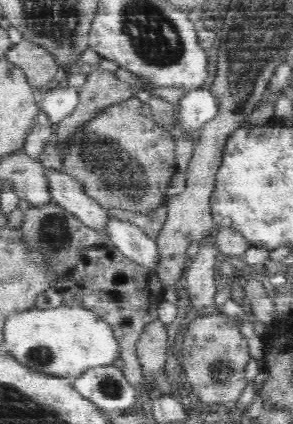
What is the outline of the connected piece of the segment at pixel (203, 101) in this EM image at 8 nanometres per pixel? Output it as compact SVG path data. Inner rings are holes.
M212 88L186 92L176 107L181 133L196 134L205 122L220 114L220 100Z

